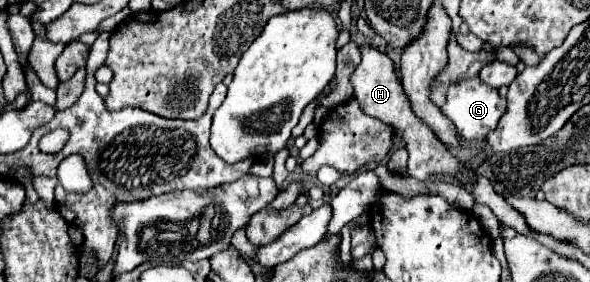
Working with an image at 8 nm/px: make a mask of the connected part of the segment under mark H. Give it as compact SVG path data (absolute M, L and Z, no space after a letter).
M371 45L361 47L361 55L363 55L363 59L361 59L359 67L355 69L355 73L351 75L351 83L355 87L353 97L359 101L359 105L365 113L369 113L371 117L377 117L385 123L391 123L395 133L405 139L407 151L409 151L409 161L407 161L409 175L415 179L421 179L421 181L429 179L429 181L447 181L447 183L461 185L455 175L463 169L463 164L447 151L447 147L433 135L433 131L425 123L421 123L413 115L409 101L403 93L403 87L395 75L393 61L385 53L373 49Z

